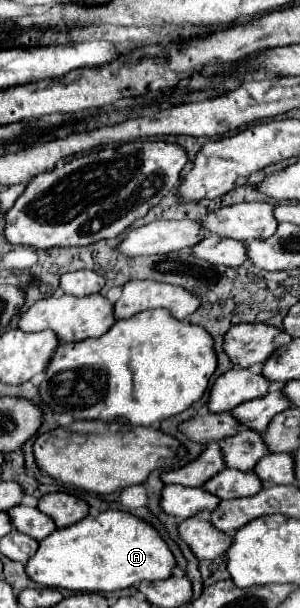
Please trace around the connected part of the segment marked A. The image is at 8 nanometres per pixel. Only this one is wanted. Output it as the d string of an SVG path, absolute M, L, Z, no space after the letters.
M107 509L97 517L85 517L75 525L57 529L39 541L37 553L27 561L27 575L43 585L69 591L119 591L141 581L157 581L173 575L175 557L159 531L133 513Z

